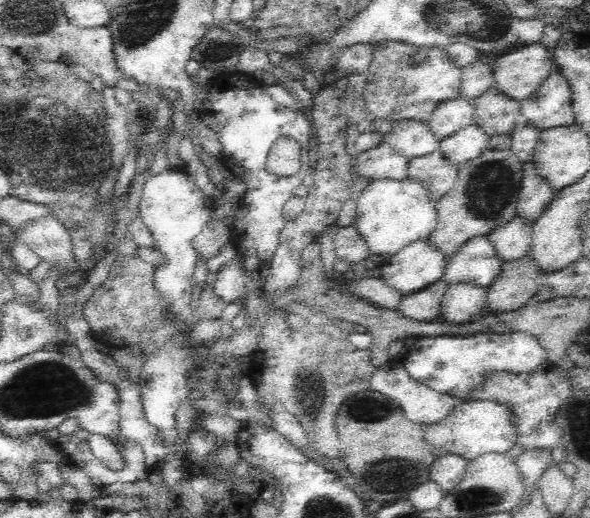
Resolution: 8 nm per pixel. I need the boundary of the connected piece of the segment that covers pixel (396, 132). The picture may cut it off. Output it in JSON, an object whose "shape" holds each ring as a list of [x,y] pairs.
{"shape":[[[417,120],[395,122],[391,132],[385,134],[383,140],[407,158],[425,156],[439,148],[439,140],[435,138],[435,134],[431,134],[429,126]]]}

